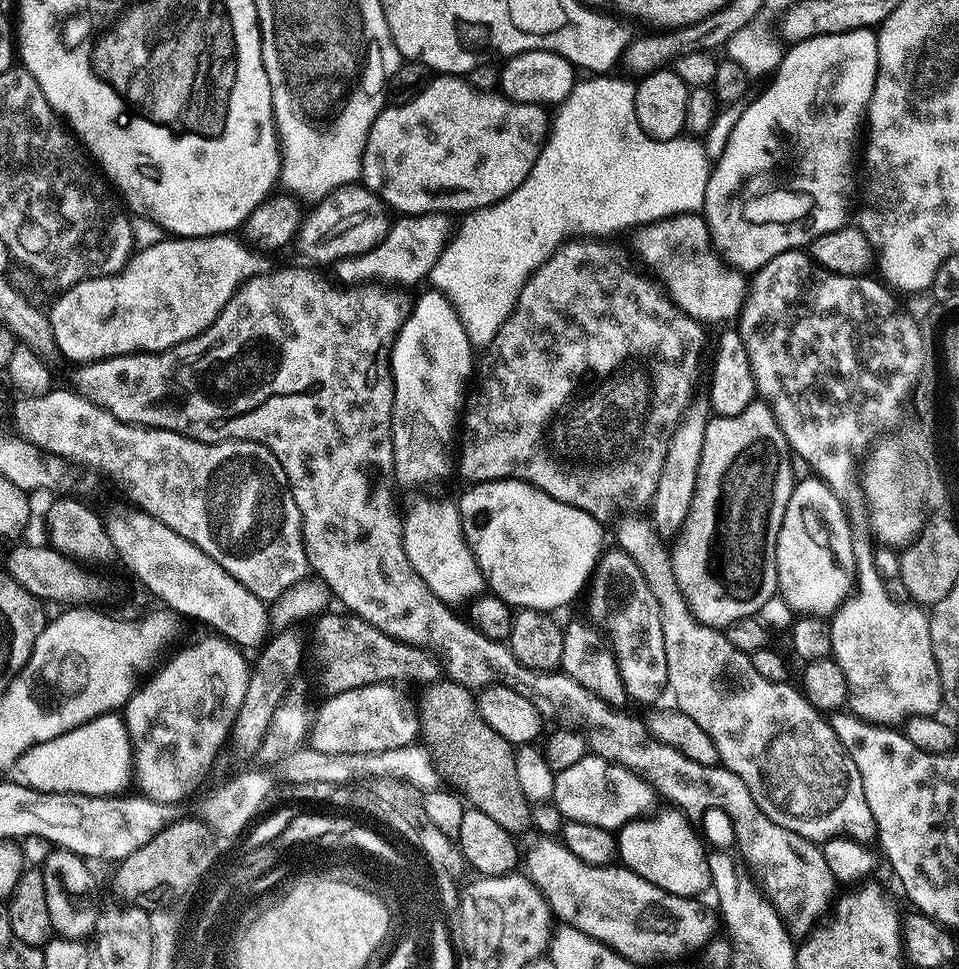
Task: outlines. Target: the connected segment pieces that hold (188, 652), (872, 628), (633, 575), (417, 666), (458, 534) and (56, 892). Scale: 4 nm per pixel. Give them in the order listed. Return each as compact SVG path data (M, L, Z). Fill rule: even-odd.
M214 634L208 636L206 640L182 649L177 656L169 655L141 683L122 709L122 719L128 728L128 738L132 744L131 775L134 780L136 776L136 784L140 787L137 789L143 795L160 803L187 801L187 796L207 778L220 747L229 743L232 723L238 709L242 707L242 698L246 698L249 657L244 657L247 655L232 641Z
M853 539L852 549L856 559L855 591L830 617L831 659L842 666L842 674L846 676L847 707L851 715L881 726L900 726L912 716L936 716L942 708L943 689L940 688L938 666L931 653L929 617L925 609L908 602L894 601L888 596L886 582L876 569L874 548L866 541Z
M619 546L610 548L597 560L586 588L587 619L599 629L607 647L615 654L629 697L648 706L659 701L656 699L660 691L665 691L668 682L662 614L658 610L658 598L654 598L642 570L638 570L638 562L634 562L634 558L630 558L630 554L623 552Z
M331 612L315 617L316 629L312 632L320 643L320 688L325 697L367 684L400 682L396 680L422 680L428 684L441 679L442 669L431 652L390 638L362 618Z
M422 500L402 520L402 539L410 566L443 604L467 605L485 591L484 575L460 525L460 510L448 500Z
M53 847L39 865L42 883L46 885L46 907L50 913L50 926L59 939L84 940L97 931L96 880L86 864L85 857L65 848Z

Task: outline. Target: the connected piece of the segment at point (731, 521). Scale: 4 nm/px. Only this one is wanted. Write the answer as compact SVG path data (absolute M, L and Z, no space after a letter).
M763 402L746 406L742 414L713 415L709 419L706 438L702 438L692 501L679 532L670 544L678 591L692 611L692 617L700 624L727 630L742 618L756 616L759 608L771 596L777 595L776 543L794 483L792 458L788 439L782 434L772 411Z

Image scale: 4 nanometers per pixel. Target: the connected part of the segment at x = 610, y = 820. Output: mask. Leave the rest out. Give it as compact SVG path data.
M586 754L578 758L574 766L566 766L566 770L556 773L551 803L556 805L565 821L590 822L590 826L619 830L631 820L643 817L651 809L648 807L652 799L652 787L638 774L601 756Z

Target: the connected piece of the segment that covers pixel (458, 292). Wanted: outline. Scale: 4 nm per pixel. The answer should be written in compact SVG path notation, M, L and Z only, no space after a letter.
M596 74L591 78L584 78L588 80L581 79L572 87L568 97L564 99L564 103L555 109L556 116L554 112L550 120L548 138L544 141L544 146L540 149L538 158L534 162L530 174L522 182L522 186L518 186L518 190L514 190L507 198L499 200L497 204L492 204L488 208L477 208L476 211L467 213L461 219L464 221L458 224L454 235L448 241L448 245L444 247L442 254L436 260L430 277L431 287L443 294L456 308L456 314L472 343L473 349L483 350L487 348L488 343L494 338L494 334L498 334L502 322L506 322L506 318L514 310L522 286L554 255L561 244L573 238L604 238L600 236L608 236L611 232L618 231L619 228L630 230L635 226L648 224L650 221L664 220L667 216L679 216L682 212L699 213L703 209L706 198L706 182L710 171L710 156L708 160L707 154L698 145L700 143L692 138L687 138L688 140L684 140L685 138L655 140L647 136L642 130L642 126L638 126L638 118L634 114L636 84L628 78L615 80L614 77L615 75L612 74Z

